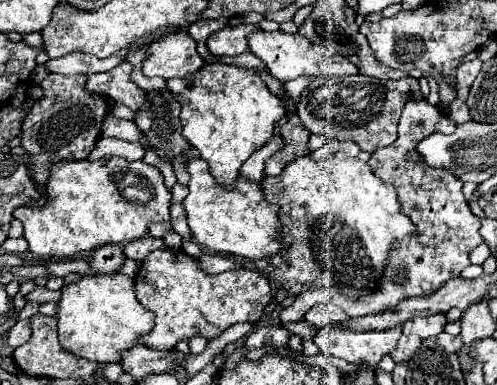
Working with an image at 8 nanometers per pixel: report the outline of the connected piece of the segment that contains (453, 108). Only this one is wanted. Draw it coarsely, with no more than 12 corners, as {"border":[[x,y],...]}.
{"border":[[454,99],[448,115],[454,123],[468,123],[470,109],[466,101]]}

